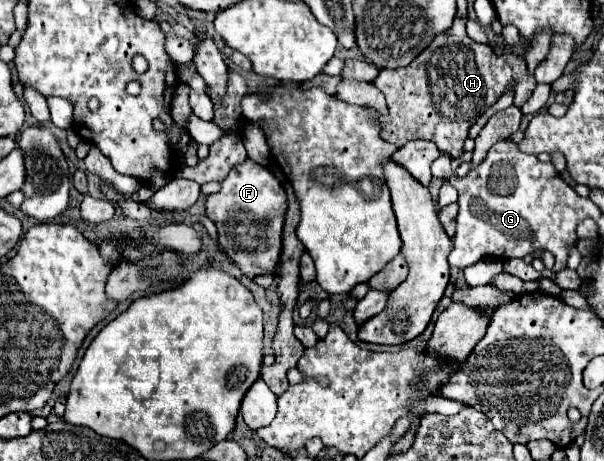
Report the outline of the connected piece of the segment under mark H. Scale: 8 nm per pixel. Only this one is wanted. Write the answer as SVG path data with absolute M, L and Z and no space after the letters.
M455 18L455 24L447 32L437 34L433 38L433 42L409 66L397 68L397 70L385 68L379 72L379 76L373 84L385 94L387 104L389 104L389 112L387 115L375 112L375 117L378 117L383 124L381 134L385 136L387 142L391 142L395 146L403 146L405 142L411 142L417 138L431 140L437 144L437 148L441 152L449 152L453 158L461 158L469 128L477 122L477 118L487 108L491 108L497 102L497 98L505 92L510 82L515 82L513 103L515 106L521 108L530 98L537 85L533 75L527 72L526 61L517 54L497 56L489 44L473 42L465 32L465 22L467 22L467 18Z

